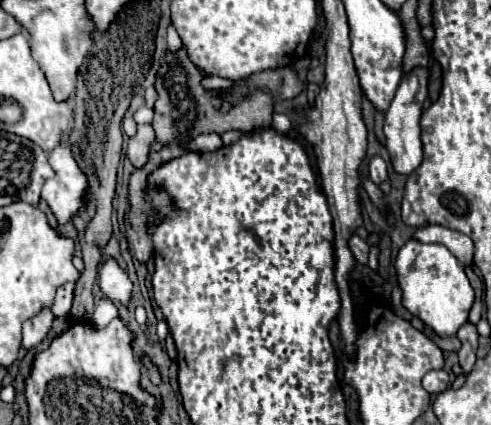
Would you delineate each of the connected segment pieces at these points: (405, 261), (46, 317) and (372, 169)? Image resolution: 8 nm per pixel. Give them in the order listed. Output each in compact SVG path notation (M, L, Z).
M418 239L406 241L396 257L396 273L404 291L404 307L430 325L440 337L456 335L456 331L468 321L474 289L464 273L464 265L444 245L426 245Z
M44 309L40 315L36 315L30 321L26 321L24 323L24 339L22 339L24 349L28 351L28 349L40 345L42 339L48 335L50 327L52 327L52 313L50 313L50 309Z
M372 157L370 163L368 163L368 175L372 179L372 183L380 185L386 177L388 177L388 171L386 171L386 161L382 157Z

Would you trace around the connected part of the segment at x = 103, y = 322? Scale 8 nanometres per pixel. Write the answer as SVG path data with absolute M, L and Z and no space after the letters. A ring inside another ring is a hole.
M102 299L102 301L96 303L94 315L92 315L92 327L96 327L96 329L106 327L116 315L118 315L118 307L116 307L112 301Z

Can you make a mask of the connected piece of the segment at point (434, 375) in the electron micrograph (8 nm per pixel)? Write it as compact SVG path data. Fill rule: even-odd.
M430 371L430 373L424 375L422 385L424 385L424 389L426 389L428 393L438 395L438 393L442 393L442 391L448 389L448 385L450 385L450 377L448 377L446 371Z

